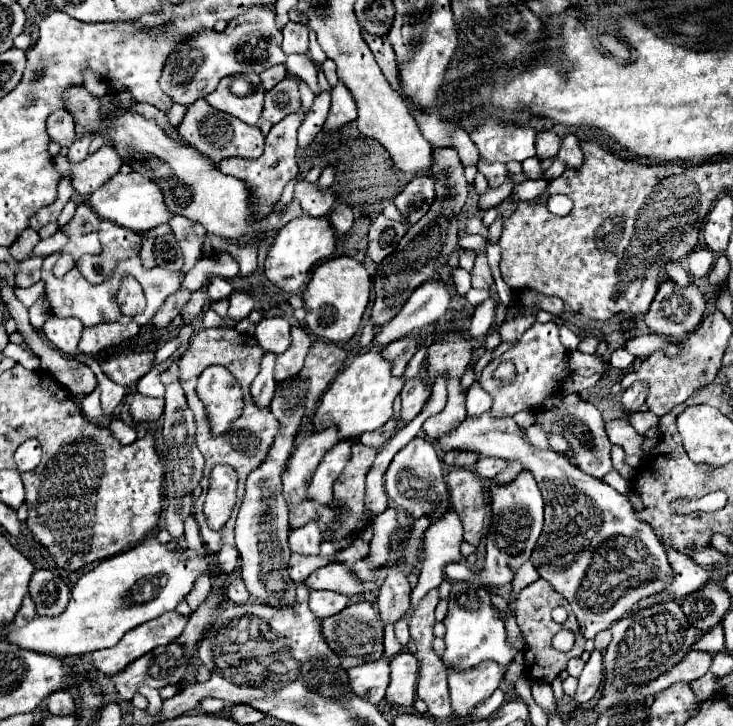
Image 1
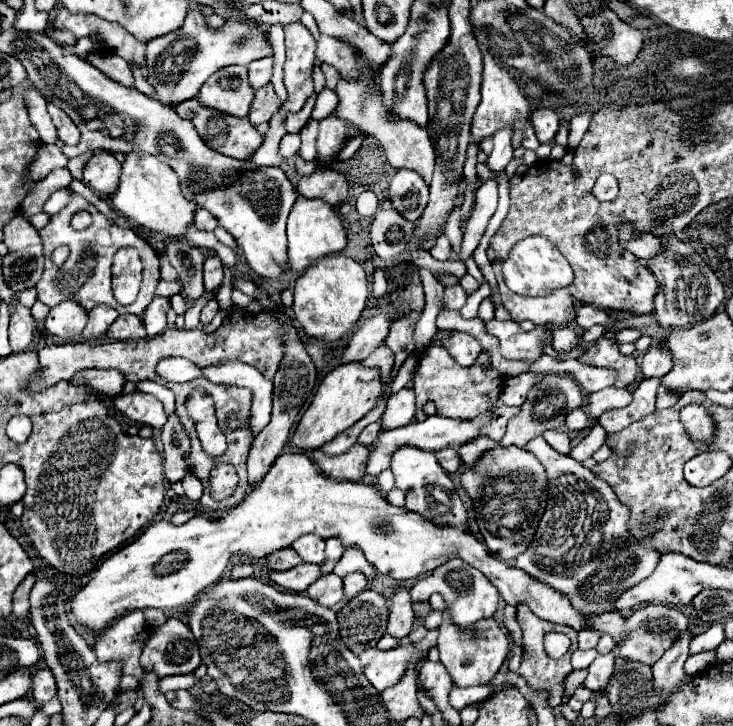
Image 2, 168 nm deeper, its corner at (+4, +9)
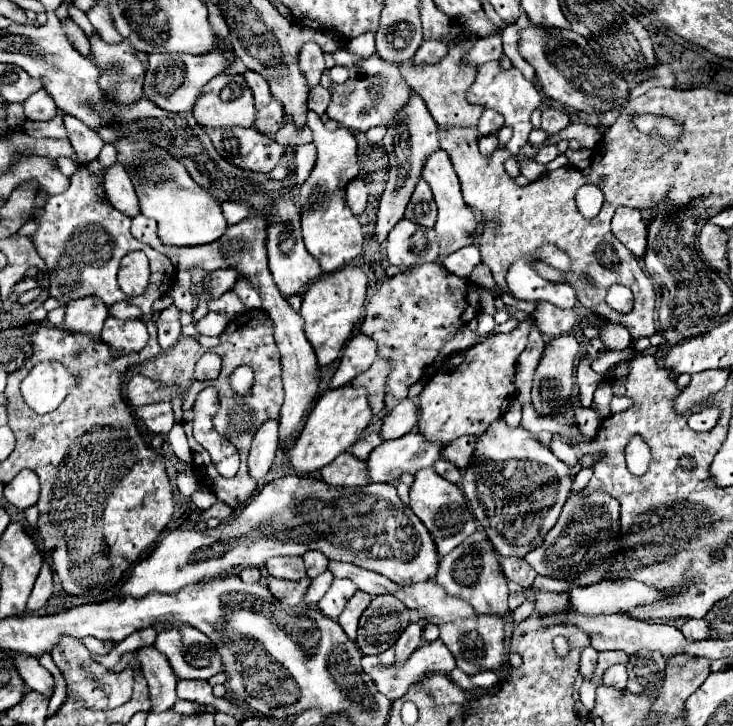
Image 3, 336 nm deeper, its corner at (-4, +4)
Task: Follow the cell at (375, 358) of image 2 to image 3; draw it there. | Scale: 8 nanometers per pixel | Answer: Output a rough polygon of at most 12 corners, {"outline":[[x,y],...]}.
{"outline":[[376,359],[350,385],[366,387],[374,415],[384,409],[390,365]]}

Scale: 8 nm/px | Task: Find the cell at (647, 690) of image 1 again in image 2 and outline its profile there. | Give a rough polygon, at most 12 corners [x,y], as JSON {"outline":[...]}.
{"outline":[[714,652],[692,654],[686,674],[696,676],[716,662]]}

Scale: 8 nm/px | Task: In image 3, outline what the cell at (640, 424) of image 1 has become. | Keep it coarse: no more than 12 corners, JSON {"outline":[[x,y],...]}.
{"outline":[[610,385],[596,389],[594,405],[602,417],[610,415]]}

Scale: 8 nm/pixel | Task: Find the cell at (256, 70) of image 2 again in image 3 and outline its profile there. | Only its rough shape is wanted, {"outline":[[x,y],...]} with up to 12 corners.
{"outline":[[246,71],[256,109],[272,99],[266,79],[256,71]]}

